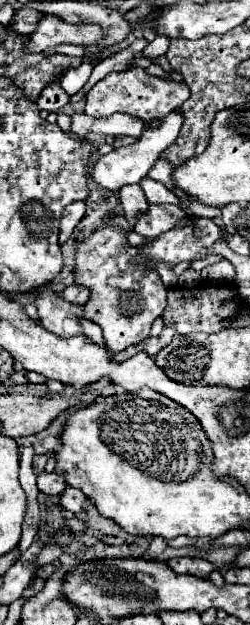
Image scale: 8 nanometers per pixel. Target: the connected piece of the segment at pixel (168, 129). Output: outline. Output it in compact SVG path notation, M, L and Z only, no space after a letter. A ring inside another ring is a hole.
M172 111L170 115L166 115L160 121L160 127L146 127L144 133L140 135L140 139L134 145L126 145L126 147L118 147L108 155L102 155L90 173L90 179L96 183L96 187L106 189L106 191L120 191L120 187L124 185L132 185L132 183L140 183L140 179L146 177L146 173L150 171L150 167L154 165L154 161L160 157L160 153L170 147L174 143L174 139L180 133L180 125L182 125L182 115L178 115L178 111Z

